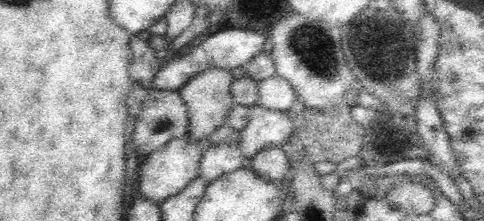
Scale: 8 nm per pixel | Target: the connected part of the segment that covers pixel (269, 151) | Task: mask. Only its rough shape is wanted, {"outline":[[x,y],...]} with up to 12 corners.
{"outline":[[281,146],[250,159],[260,179],[285,183],[289,157]]}

